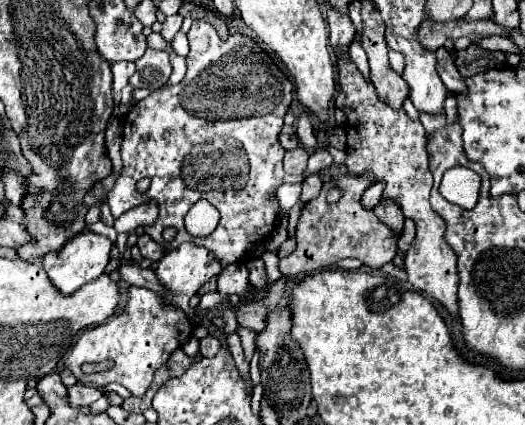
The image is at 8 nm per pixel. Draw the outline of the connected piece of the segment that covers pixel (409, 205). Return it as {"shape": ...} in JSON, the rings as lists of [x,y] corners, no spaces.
{"shape":[[[349,60],[339,64],[339,92],[335,106],[347,114],[347,168],[355,176],[373,176],[373,184],[385,182],[383,200],[399,204],[405,218],[411,218],[417,226],[415,240],[405,254],[405,270],[409,284],[415,292],[421,292],[429,300],[437,300],[453,318],[459,318],[457,304],[457,256],[443,240],[445,222],[429,206],[429,192],[433,188],[433,174],[429,170],[427,136],[421,122],[411,122],[405,110],[393,110],[377,98],[373,86],[369,86],[357,66]]]}

